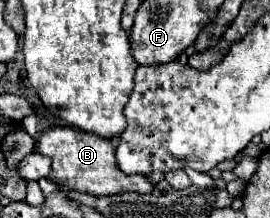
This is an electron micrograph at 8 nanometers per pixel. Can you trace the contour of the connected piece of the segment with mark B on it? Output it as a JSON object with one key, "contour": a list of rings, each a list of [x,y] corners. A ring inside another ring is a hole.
{"contour":[[[51,127],[41,133],[37,139],[37,153],[51,157],[51,173],[47,175],[59,187],[67,187],[69,191],[91,193],[91,195],[115,195],[121,191],[137,191],[147,193],[153,189],[151,181],[143,175],[125,175],[117,167],[115,145],[109,139],[103,139],[93,133],[85,133],[73,127]]]}

